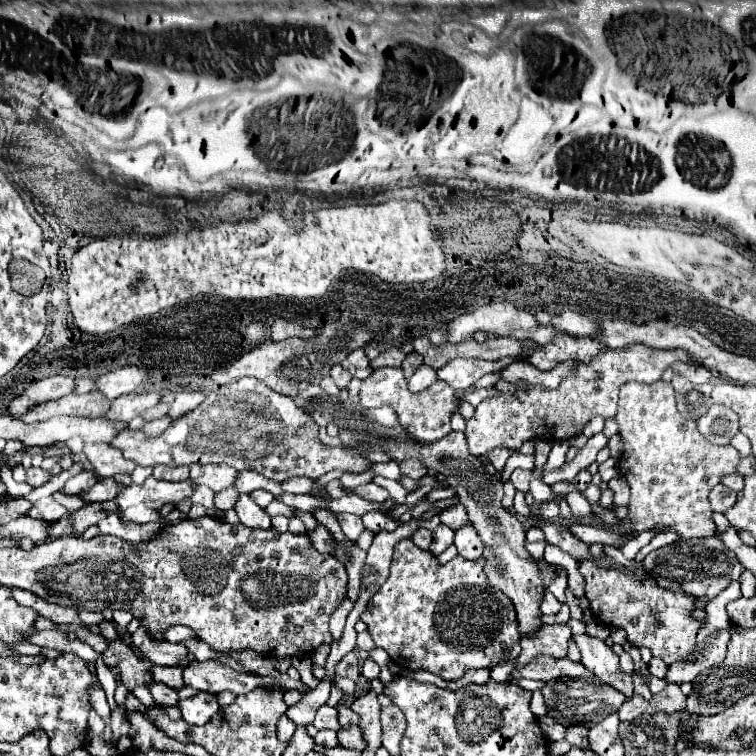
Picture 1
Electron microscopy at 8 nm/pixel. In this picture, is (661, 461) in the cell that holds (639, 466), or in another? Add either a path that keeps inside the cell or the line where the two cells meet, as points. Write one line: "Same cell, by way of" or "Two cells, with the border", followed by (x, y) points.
Same cell, by way of (648, 461)

